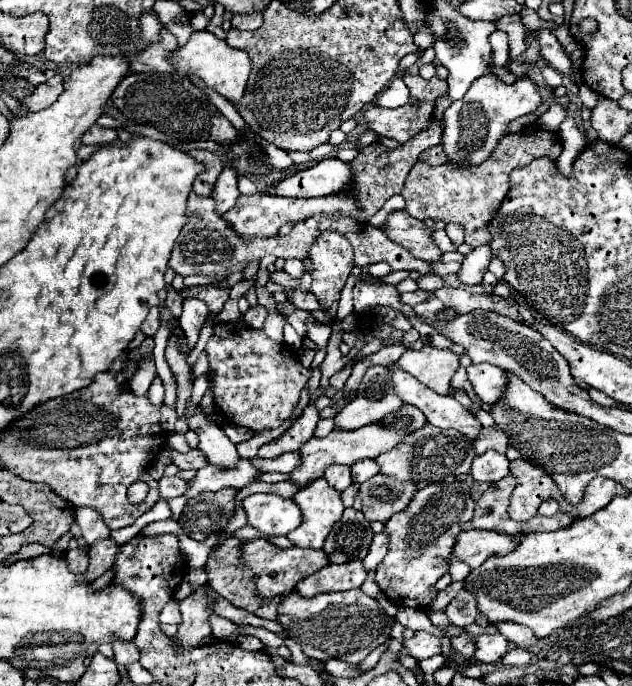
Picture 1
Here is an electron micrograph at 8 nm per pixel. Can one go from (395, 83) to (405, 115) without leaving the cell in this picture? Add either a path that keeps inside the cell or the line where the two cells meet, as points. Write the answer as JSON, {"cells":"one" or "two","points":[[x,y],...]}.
{"cells":"two","points":[[376,105],[381,107],[400,107],[405,106],[409,102],[410,93],[406,84],[404,84],[402,74]]}

